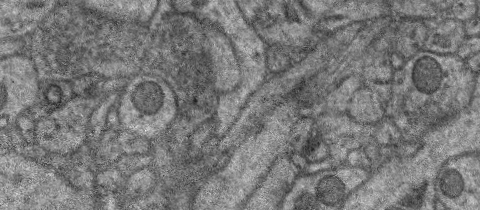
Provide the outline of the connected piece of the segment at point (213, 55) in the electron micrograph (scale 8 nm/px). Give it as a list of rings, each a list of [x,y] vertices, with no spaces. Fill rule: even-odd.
[[[202,24],[204,53],[217,94],[233,91],[241,81],[241,72],[230,39],[215,25]]]

